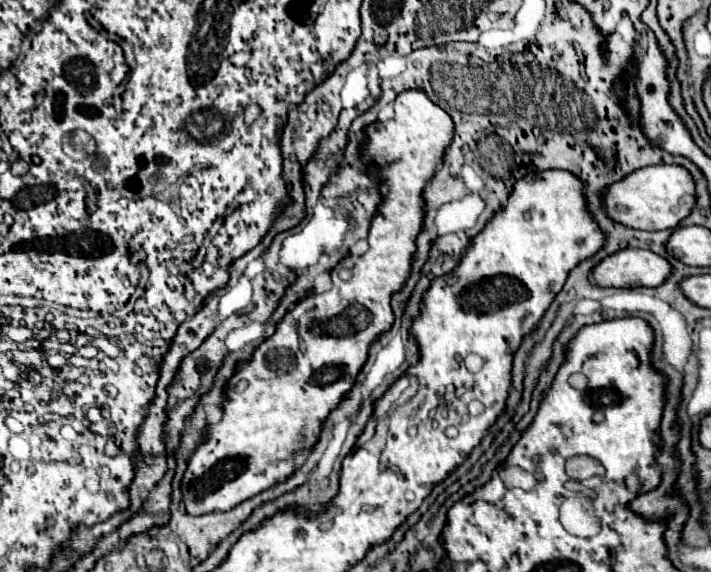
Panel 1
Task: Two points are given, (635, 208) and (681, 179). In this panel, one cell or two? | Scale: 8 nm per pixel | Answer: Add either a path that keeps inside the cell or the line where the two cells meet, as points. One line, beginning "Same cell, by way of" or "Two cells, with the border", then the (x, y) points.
Same cell, by way of (656, 183)

